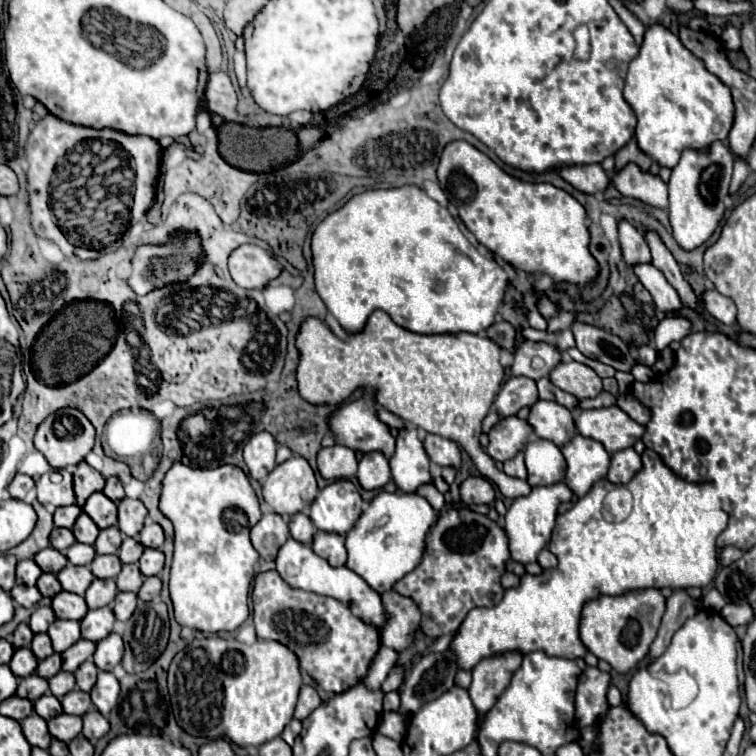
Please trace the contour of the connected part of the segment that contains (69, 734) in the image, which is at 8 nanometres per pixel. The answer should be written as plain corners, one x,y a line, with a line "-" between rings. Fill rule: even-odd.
58,714
48,720
48,730
54,738
62,742
70,742
82,732
82,718
72,714

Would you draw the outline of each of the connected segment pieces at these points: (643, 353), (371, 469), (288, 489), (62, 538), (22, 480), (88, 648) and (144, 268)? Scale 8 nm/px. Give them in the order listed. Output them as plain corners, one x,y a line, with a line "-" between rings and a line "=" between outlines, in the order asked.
642,346
642,350
638,350
638,362
644,366
654,366
658,358
658,352
652,346
=
364,454
358,466
358,482
364,490
378,490
390,480
390,466
384,454
=
292,456
278,464
262,484
266,504
280,516
306,512
318,492
314,472
304,458
=
54,528
52,534
50,534
50,544
56,548
56,550
62,550
62,554
76,542
74,534
70,528
=
16,474
14,476
14,480
10,482
10,496
12,498
18,498
18,500
22,500
24,496
26,496
26,492
30,490
34,486
34,480
30,478
30,476
24,476
24,474
=
78,640
74,646
70,646
64,654
62,654
62,670
66,672
76,672
78,666
82,662
86,662
88,658
92,658
96,652
96,644
90,640
=
176,230
166,244
142,244
142,246
138,246
138,250
132,258
132,274
128,278
128,286
138,296
146,296
148,292
164,288
168,284
184,284
198,270
200,258
202,258
202,246
200,246
200,238
196,236
196,232

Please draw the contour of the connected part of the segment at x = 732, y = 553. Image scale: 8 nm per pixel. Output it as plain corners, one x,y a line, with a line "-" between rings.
728,546
728,548
724,548
724,550
720,552
720,564
722,564
722,566
730,566
730,564
736,562
740,556
742,556
742,550
738,550
738,548
734,548
734,546

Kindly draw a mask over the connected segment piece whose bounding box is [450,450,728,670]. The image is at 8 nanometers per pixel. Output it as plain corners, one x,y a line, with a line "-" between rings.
644,450
642,462
642,470
626,484
634,498
632,512
626,520
606,522
602,518
604,496
614,488
614,484
606,478
598,480
584,498
578,498
568,512
558,514
556,518
548,548
556,554
558,566
544,570
540,576
524,574
516,588
506,590
498,606
474,608
468,612
466,620
460,624
450,642
450,652
456,656
458,668
472,670
480,660
506,652
530,654
542,650
548,656
582,658
588,652
580,640
580,618
586,602
598,596
620,596
638,588
702,588
714,580
718,570
716,538
728,522
728,514
718,506
714,486
710,482
692,484
678,478
672,470
666,470
664,462
658,458
658,454
654,454
654,450

